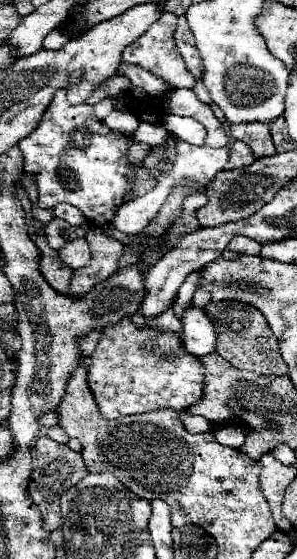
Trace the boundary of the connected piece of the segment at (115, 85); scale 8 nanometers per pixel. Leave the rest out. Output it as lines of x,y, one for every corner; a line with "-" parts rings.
113,75
111,79
107,79
107,81
101,83
101,87
87,99
87,103
95,105
95,103
99,103
99,101
103,101
107,97
117,97
117,95
129,91
129,89
131,89
131,81
127,77

